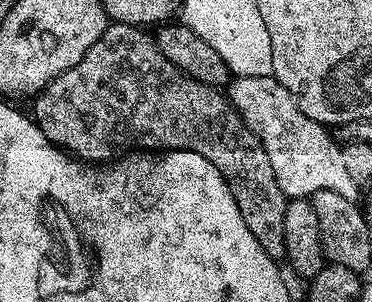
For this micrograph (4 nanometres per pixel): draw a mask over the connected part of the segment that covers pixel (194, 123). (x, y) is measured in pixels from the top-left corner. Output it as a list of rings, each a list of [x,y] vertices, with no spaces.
[[[111,22],[96,45],[92,45],[88,53],[84,53],[79,63],[60,73],[60,77],[56,77],[38,92],[33,100],[34,122],[54,146],[61,147],[63,152],[83,161],[94,161],[98,154],[108,154],[110,135],[117,131],[124,138],[131,139],[138,149],[191,151],[200,153],[200,157],[208,157],[208,161],[212,161],[212,165],[220,169],[224,181],[228,181],[228,189],[232,189],[232,197],[236,197],[236,205],[244,222],[248,224],[248,229],[252,229],[252,237],[256,237],[268,257],[275,261],[281,260],[286,254],[284,209],[288,200],[280,185],[276,185],[276,173],[272,173],[272,165],[268,162],[268,153],[264,153],[264,145],[260,145],[256,133],[248,129],[240,113],[219,88],[204,85],[172,65],[172,61],[168,61],[158,49],[157,38],[146,31],[149,30],[132,23]]]

